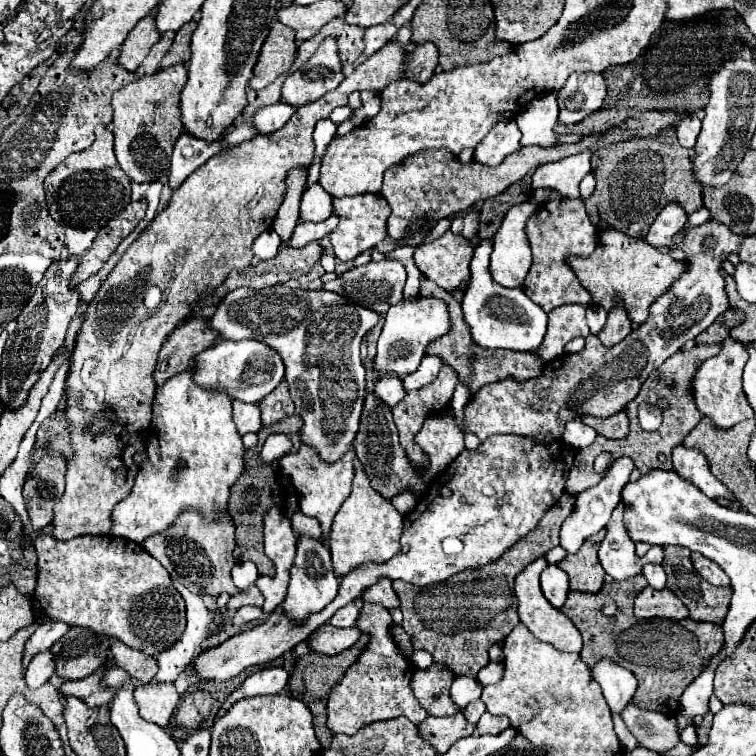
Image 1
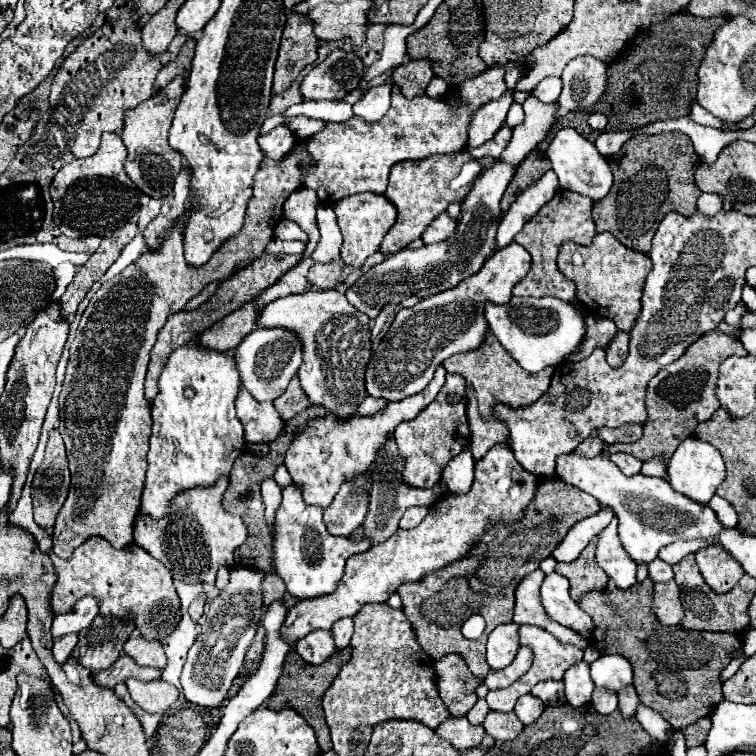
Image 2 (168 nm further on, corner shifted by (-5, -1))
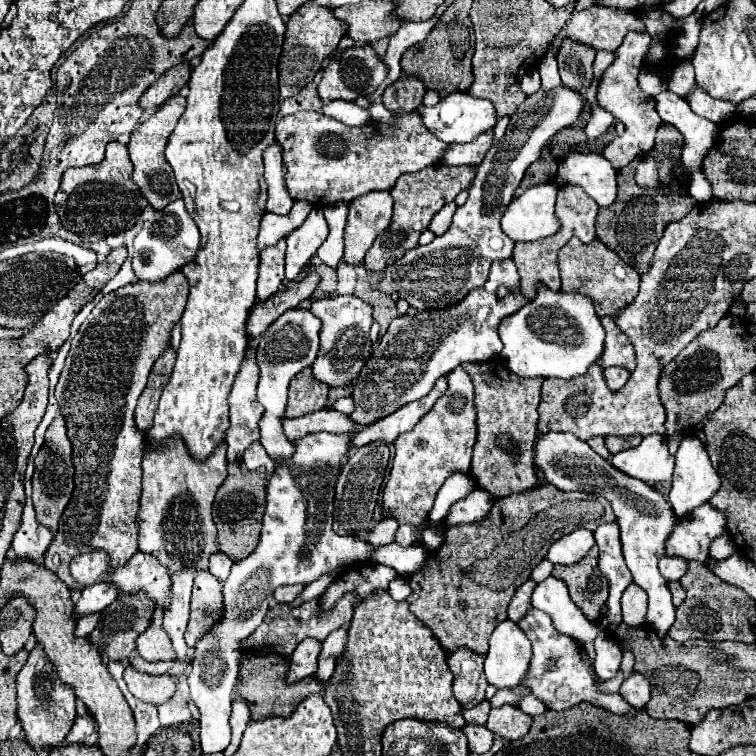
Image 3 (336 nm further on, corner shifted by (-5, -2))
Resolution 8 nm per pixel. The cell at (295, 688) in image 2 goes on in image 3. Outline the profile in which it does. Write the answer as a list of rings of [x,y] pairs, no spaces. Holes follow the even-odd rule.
[[[270,653],[264,657],[260,657],[260,655],[256,655],[256,657],[242,655],[240,657],[236,697],[244,699],[248,703],[252,721],[260,721],[260,719],[268,719],[268,717],[288,717],[304,697],[308,697],[314,691],[316,693],[322,691],[322,683],[316,681],[316,677],[298,681],[296,685],[288,685],[284,681],[286,671],[288,671],[288,659],[276,657],[276,653]]]

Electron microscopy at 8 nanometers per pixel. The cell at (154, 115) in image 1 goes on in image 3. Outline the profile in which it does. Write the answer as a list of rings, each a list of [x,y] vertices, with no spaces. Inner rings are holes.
[[[174,95],[174,97],[170,97],[170,101],[166,101],[162,107],[158,107],[158,111],[148,121],[138,125],[138,129],[130,135],[128,151],[130,151],[130,161],[134,165],[132,177],[134,177],[134,183],[140,187],[142,195],[148,199],[148,203],[154,209],[164,209],[170,201],[176,201],[180,197],[180,191],[176,189],[176,179],[172,177],[172,169],[166,163],[164,149],[166,149],[168,137],[174,131],[184,109],[186,109],[186,99],[180,95]]]

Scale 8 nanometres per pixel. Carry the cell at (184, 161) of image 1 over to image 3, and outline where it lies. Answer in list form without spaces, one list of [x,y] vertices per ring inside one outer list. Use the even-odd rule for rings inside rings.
[[[176,199],[166,205],[162,211],[156,211],[152,223],[144,223],[142,231],[134,239],[134,255],[132,255],[132,269],[138,281],[158,283],[164,281],[170,273],[180,271],[184,265],[194,261],[196,251],[200,247],[200,231],[188,211],[184,209],[184,201]]]

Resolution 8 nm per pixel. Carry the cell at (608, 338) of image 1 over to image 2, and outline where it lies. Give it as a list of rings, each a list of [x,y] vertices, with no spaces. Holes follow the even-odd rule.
[[[618,332],[610,344],[606,346],[606,360],[610,366],[620,366],[624,362],[624,356],[628,356],[628,332]]]

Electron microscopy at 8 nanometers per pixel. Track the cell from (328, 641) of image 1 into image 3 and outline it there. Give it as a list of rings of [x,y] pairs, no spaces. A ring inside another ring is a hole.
[[[304,639],[290,657],[290,667],[286,673],[286,683],[298,683],[300,679],[312,677],[316,673],[316,657],[320,653],[320,641]]]

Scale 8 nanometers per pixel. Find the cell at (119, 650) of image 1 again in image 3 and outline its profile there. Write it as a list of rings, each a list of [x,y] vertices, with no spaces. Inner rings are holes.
[[[150,625],[136,641],[136,651],[140,653],[140,657],[148,659],[148,661],[168,661],[168,659],[176,659],[172,641],[168,637],[168,633],[162,627]]]

